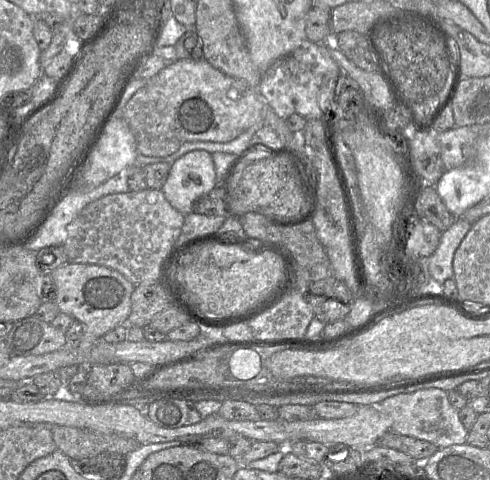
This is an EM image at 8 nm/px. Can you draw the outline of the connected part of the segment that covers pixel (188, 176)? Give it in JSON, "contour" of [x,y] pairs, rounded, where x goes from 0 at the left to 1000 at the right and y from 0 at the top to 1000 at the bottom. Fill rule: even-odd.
{"contour":[[[418,313],[388,315],[349,342],[329,398],[353,433],[382,448],[410,410],[443,390],[433,321]]]}

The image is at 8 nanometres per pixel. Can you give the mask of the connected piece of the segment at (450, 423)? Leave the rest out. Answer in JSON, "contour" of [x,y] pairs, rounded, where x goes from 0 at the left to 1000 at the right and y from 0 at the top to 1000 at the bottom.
{"contour":[[[871,808],[810,821],[776,838],[776,854],[800,871],[796,896],[818,906],[880,921],[896,935],[951,923],[957,898],[939,877],[937,854],[918,842],[906,813]]]}

